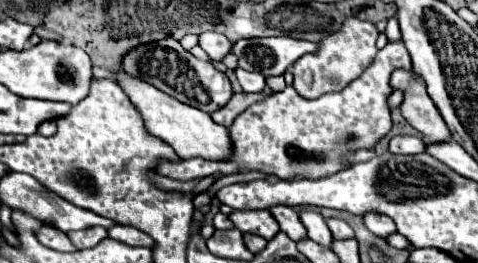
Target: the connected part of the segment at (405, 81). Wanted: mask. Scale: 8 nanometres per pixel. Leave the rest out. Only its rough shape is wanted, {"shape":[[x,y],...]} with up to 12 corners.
{"shape":[[410,70],[394,72],[392,86],[404,90],[402,116],[426,144],[452,140],[424,84]]}

